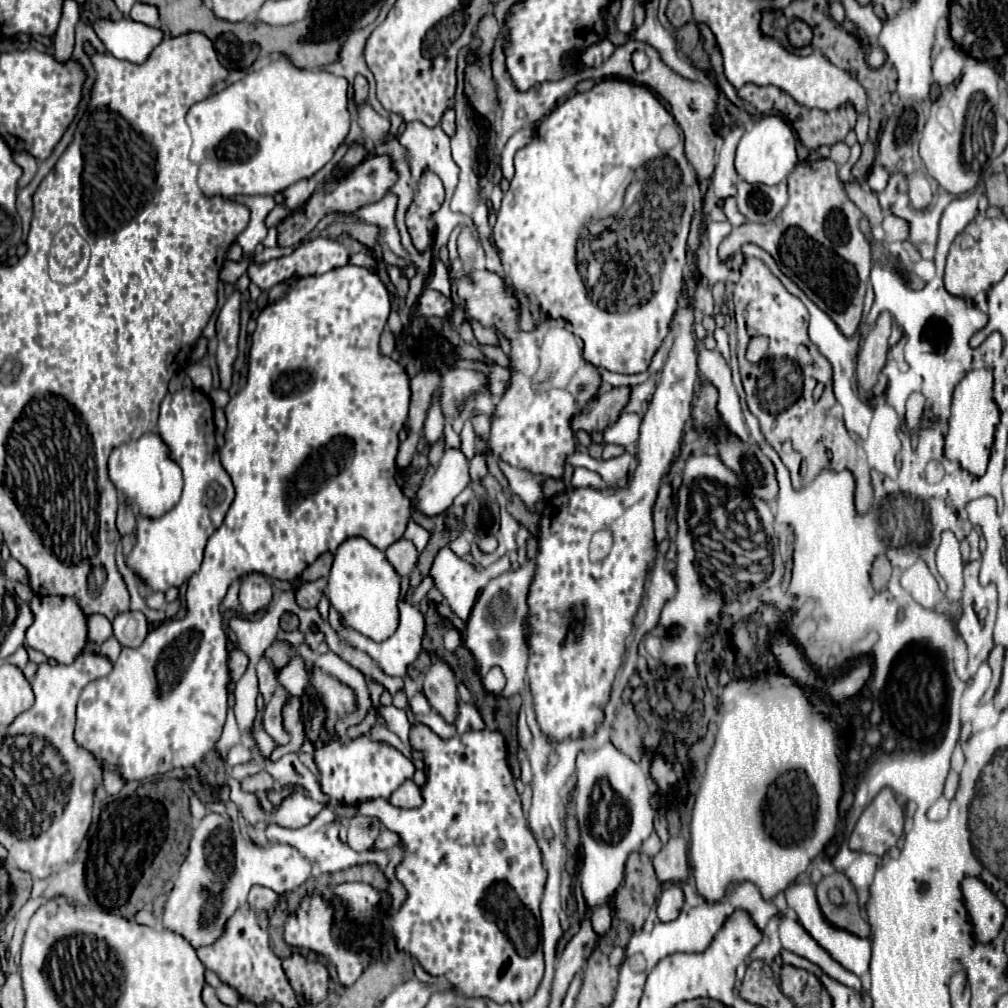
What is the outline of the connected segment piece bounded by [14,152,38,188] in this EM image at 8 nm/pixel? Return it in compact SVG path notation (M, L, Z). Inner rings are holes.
M14 152L14 160L16 160L16 164L24 170L24 174L22 174L20 182L18 182L18 186L20 186L20 188L24 188L24 186L32 180L32 176L36 174L38 162L36 162L30 154L26 154L26 152Z

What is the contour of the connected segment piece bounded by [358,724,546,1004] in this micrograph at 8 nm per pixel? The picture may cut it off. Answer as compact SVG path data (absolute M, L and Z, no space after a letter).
M414 724L410 742L418 742L416 748L424 750L424 772L426 784L422 786L422 806L418 808L396 808L384 798L368 800L358 806L362 816L378 818L388 830L394 830L402 840L404 858L396 866L396 878L406 888L406 900L398 912L384 918L382 934L386 940L394 940L400 952L410 954L418 964L432 976L444 976L456 992L466 998L490 998L494 1002L524 1004L538 988L544 974L542 945L528 958L516 954L508 938L498 930L494 922L484 920L480 900L486 888L502 878L510 868L510 886L514 892L532 908L540 912L542 890L546 884L546 870L542 866L542 854L536 838L530 836L528 820L522 810L520 796L514 788L512 772L506 762L506 744L500 732L466 732L448 740L440 740L432 730L422 724Z

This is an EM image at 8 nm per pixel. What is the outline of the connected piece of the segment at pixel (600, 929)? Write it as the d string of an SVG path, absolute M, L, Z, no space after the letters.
M600 906L592 912L592 928L596 934L604 934L610 928L610 908Z

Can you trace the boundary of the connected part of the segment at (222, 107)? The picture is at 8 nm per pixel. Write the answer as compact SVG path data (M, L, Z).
M278 56L272 64L258 72L246 74L242 80L230 84L226 90L194 104L186 122L192 130L190 160L200 164L198 184L206 196L238 196L238 194L268 194L274 196L290 184L310 178L318 172L344 142L350 128L348 114L348 82L346 78L332 76L324 70L298 70L290 66L286 56Z

